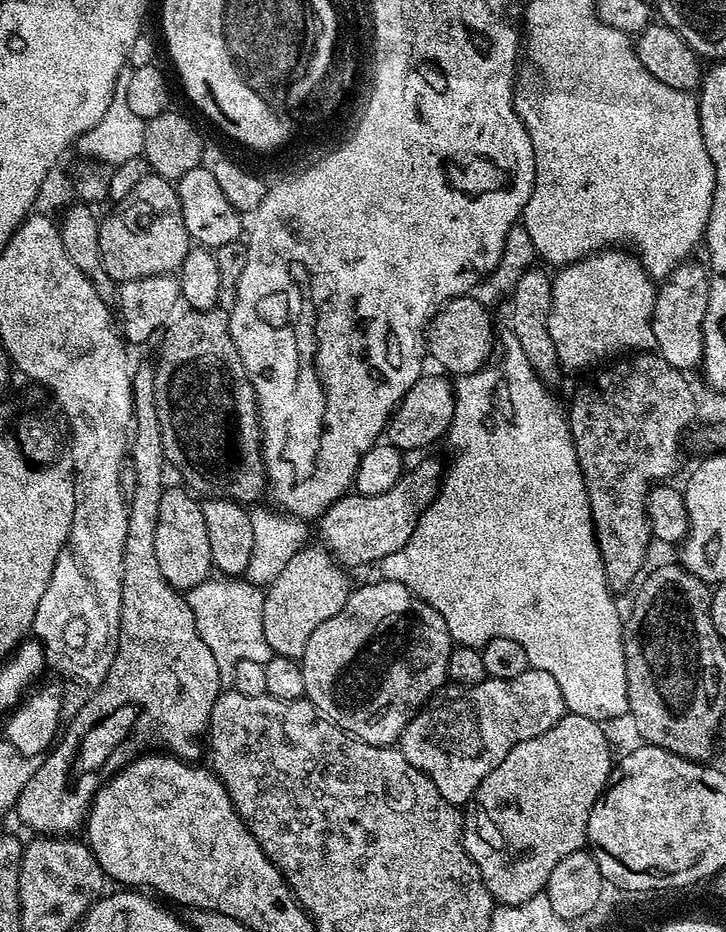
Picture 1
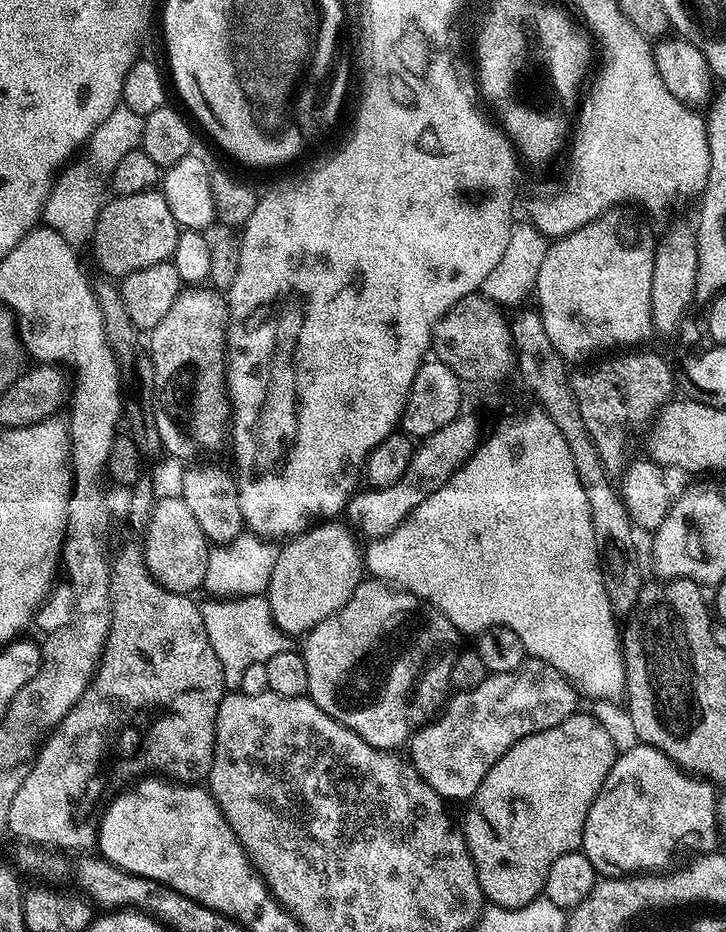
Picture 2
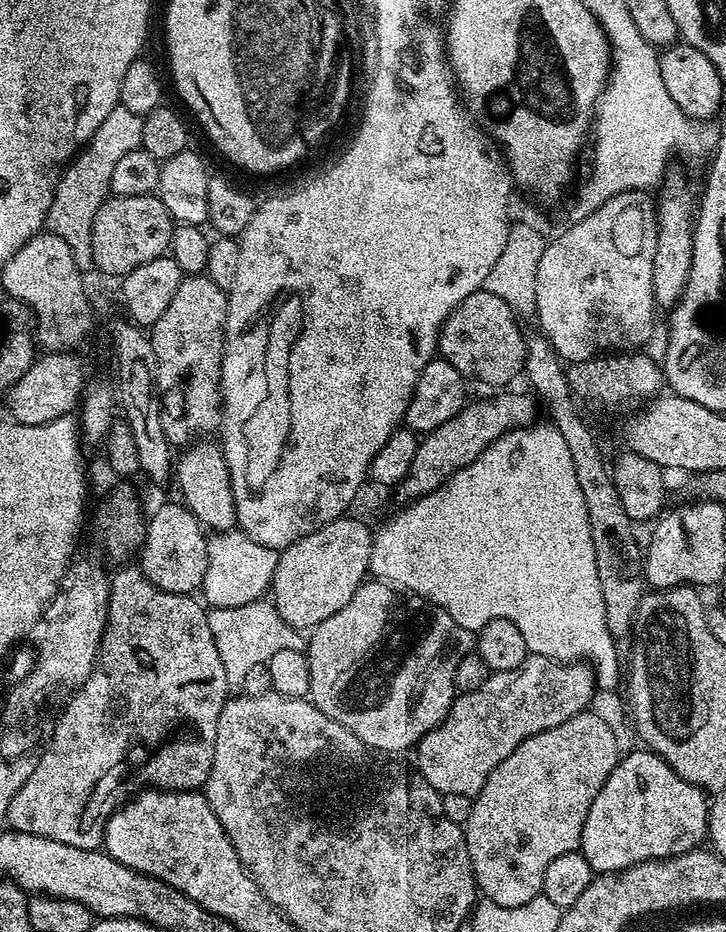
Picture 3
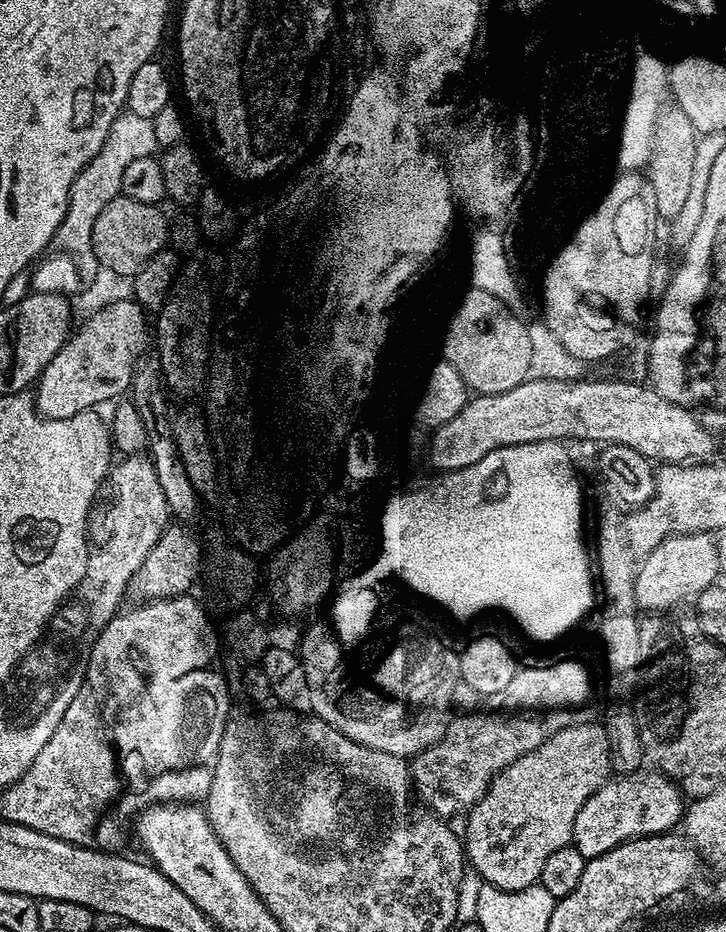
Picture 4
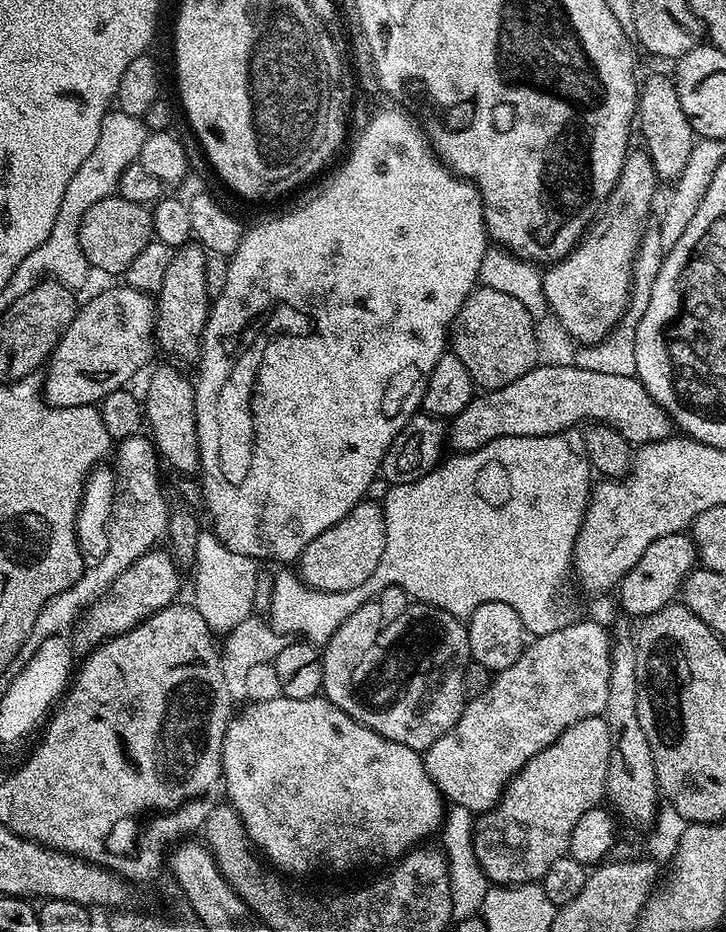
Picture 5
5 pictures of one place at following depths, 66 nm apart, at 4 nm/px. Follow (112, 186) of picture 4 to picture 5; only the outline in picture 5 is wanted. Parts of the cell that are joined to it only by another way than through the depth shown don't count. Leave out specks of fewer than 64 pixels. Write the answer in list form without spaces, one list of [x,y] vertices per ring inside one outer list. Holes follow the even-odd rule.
[[[119,108],[111,109],[103,116],[102,130],[99,131],[94,150],[86,161],[82,162],[78,173],[70,180],[70,185],[66,186],[66,194],[62,194],[62,205],[58,206],[58,217],[55,219],[54,227],[46,241],[38,246],[34,253],[37,279],[53,275],[73,290],[86,282],[91,264],[78,238],[82,218],[95,202],[102,202],[106,197],[115,195],[119,189],[122,172],[126,170],[126,166],[139,159],[147,133],[143,119],[126,114]]]

